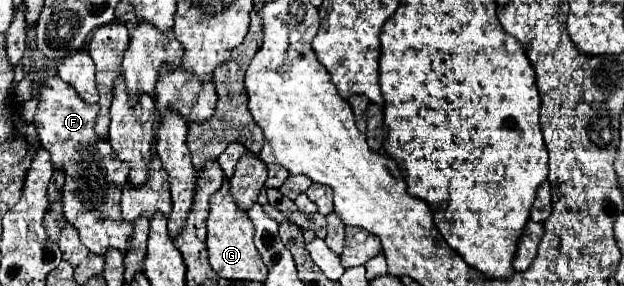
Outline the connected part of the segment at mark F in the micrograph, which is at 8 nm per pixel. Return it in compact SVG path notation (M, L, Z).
M58 74L46 78L38 88L38 110L34 116L34 126L42 148L50 152L52 166L62 170L66 176L62 188L62 210L68 222L80 232L82 244L104 256L108 248L126 250L128 238L132 236L132 224L122 218L120 212L120 194L128 180L128 162L112 158L114 150L108 140L100 138L94 132L98 116L96 104L86 104L78 92L60 80Z

